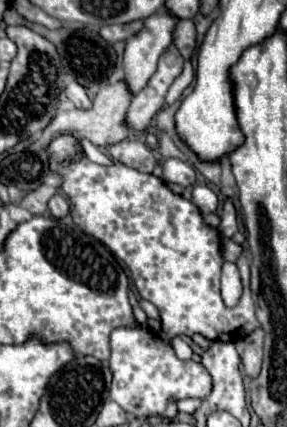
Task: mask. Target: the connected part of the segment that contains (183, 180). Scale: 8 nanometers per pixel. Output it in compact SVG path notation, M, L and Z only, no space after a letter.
M168 158L164 162L164 180L186 188L186 186L192 186L196 182L196 172L190 164L186 164L178 158Z

